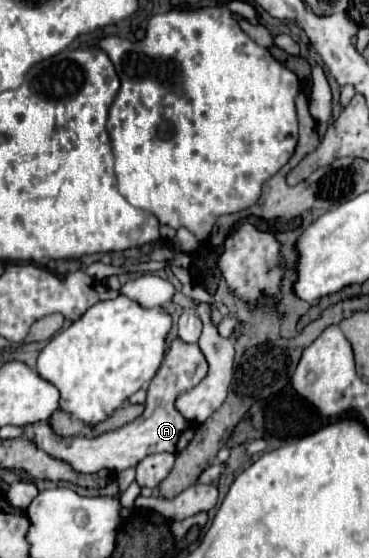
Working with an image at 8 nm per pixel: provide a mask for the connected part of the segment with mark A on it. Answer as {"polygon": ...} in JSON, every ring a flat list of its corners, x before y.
{"polygon":[[173,338,169,342,169,348,163,356,163,362,161,362,157,374,153,376,153,380,147,388,147,408,135,422,121,426,117,430,105,432,97,438,83,438,83,436,61,438,51,430,51,424,47,424,47,422,27,424,23,430,27,432,27,438,33,438,37,448,41,448,49,458,67,462,75,472,83,472,83,474,93,474,93,472,101,472,101,470,121,472,125,468,139,464,149,454,155,454,155,452,179,454,189,444,189,440,195,434,195,426,177,412,175,398,181,392,197,386,205,374,207,374,207,362,205,362,199,346,183,342,181,338]]}

